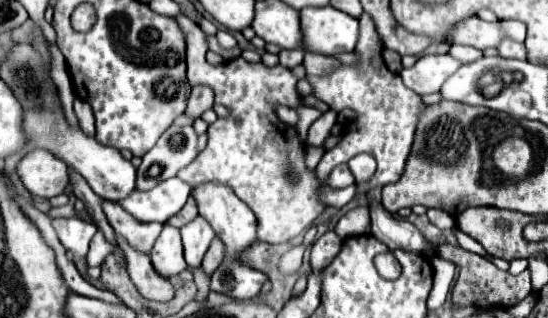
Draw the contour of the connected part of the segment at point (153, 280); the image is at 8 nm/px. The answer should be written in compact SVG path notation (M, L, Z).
M117 235L117 243L125 255L125 265L127 271L131 275L131 281L135 283L135 287L139 289L139 293L147 299L153 301L169 301L173 299L173 287L167 279L163 279L161 275L155 273L155 267L151 267L151 259L149 255L143 255L141 251L133 249L127 239L119 239Z

